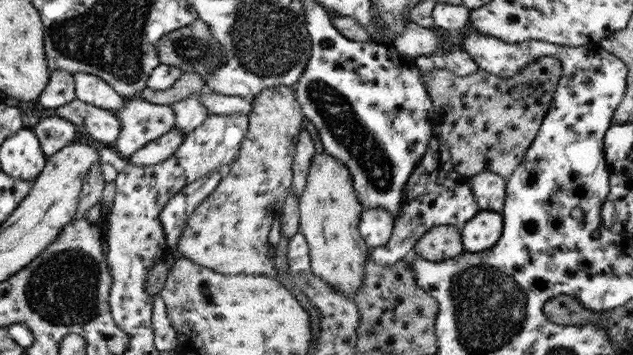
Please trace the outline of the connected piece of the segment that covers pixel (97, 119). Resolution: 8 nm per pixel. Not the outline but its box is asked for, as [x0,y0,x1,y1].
[56,98,122,144]

